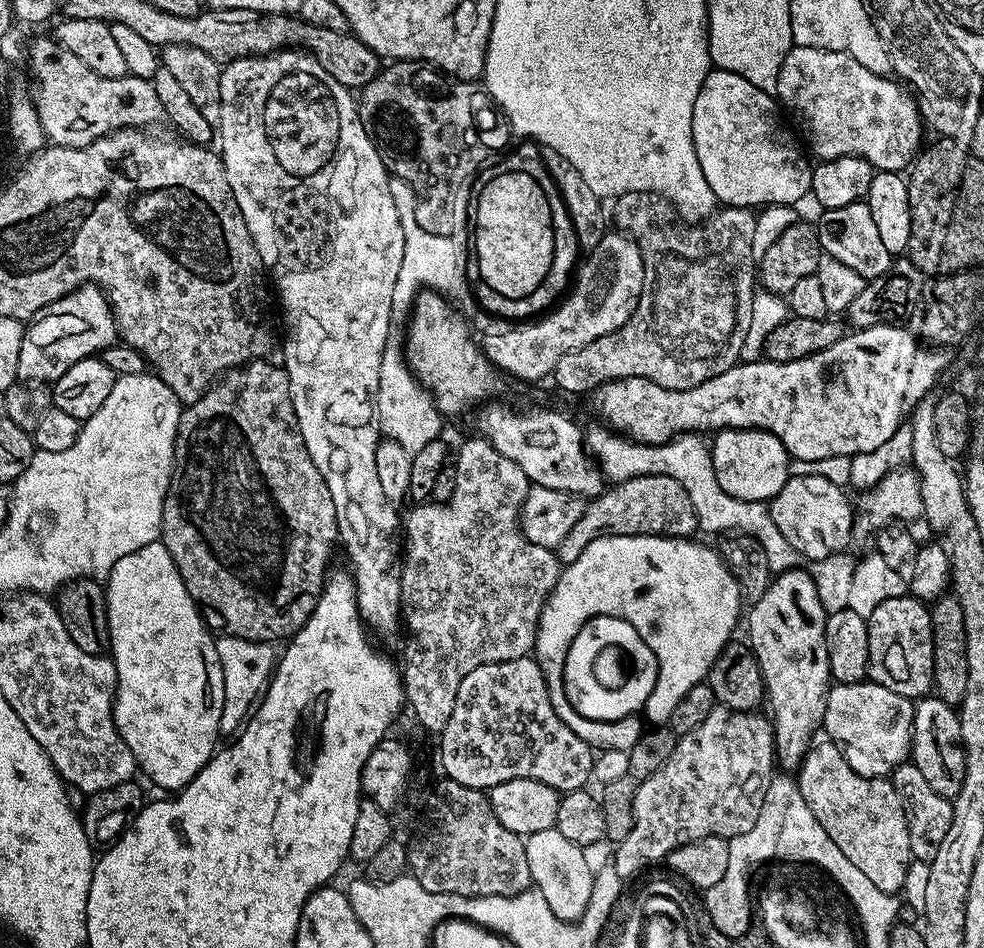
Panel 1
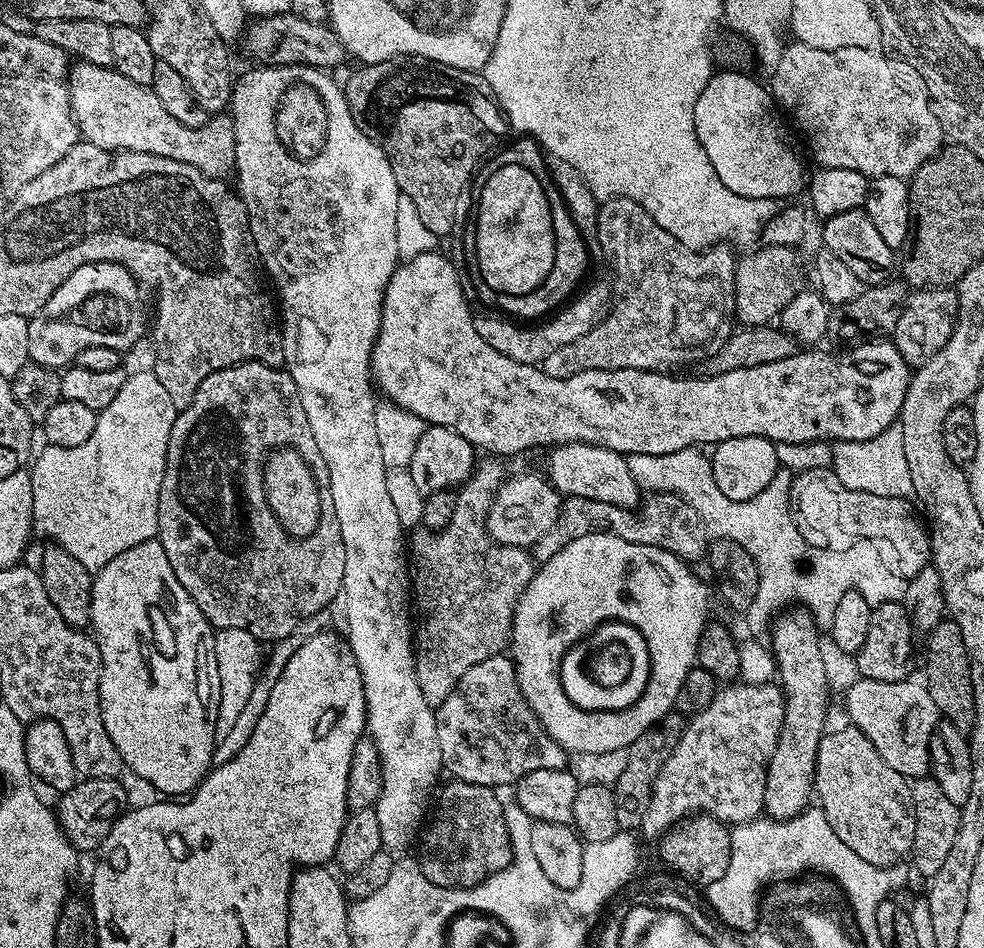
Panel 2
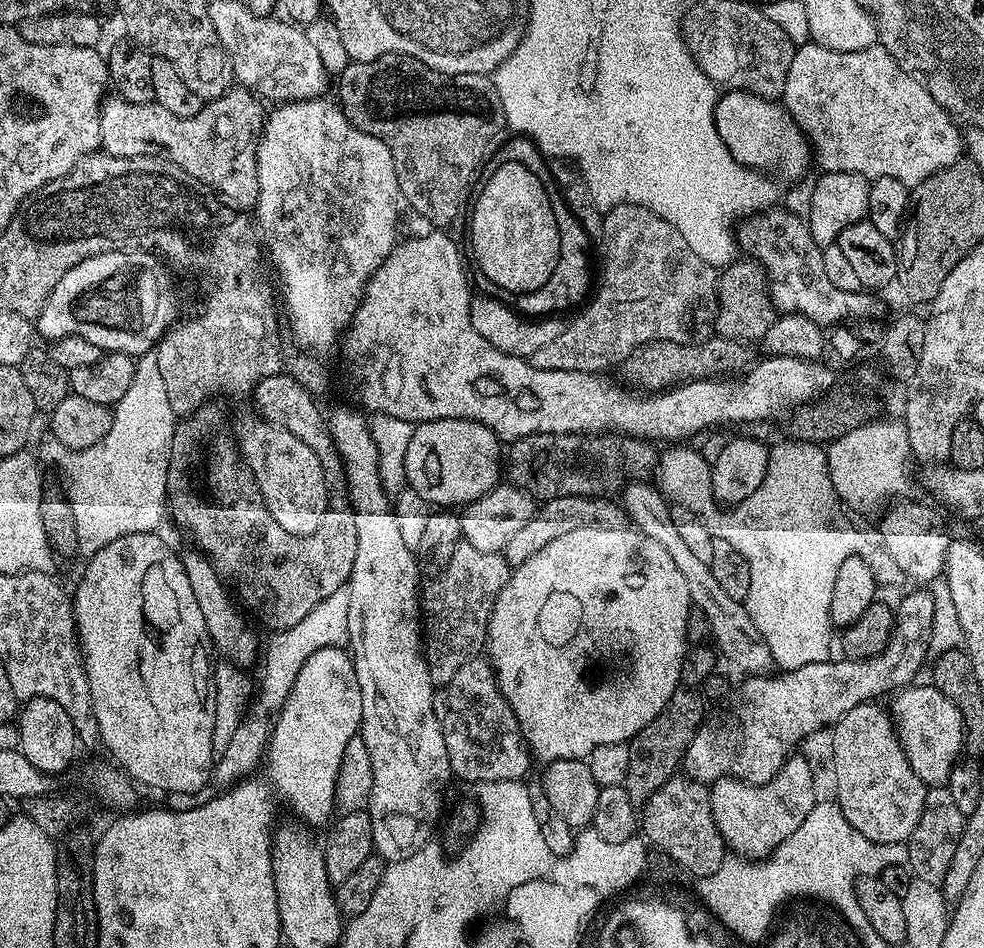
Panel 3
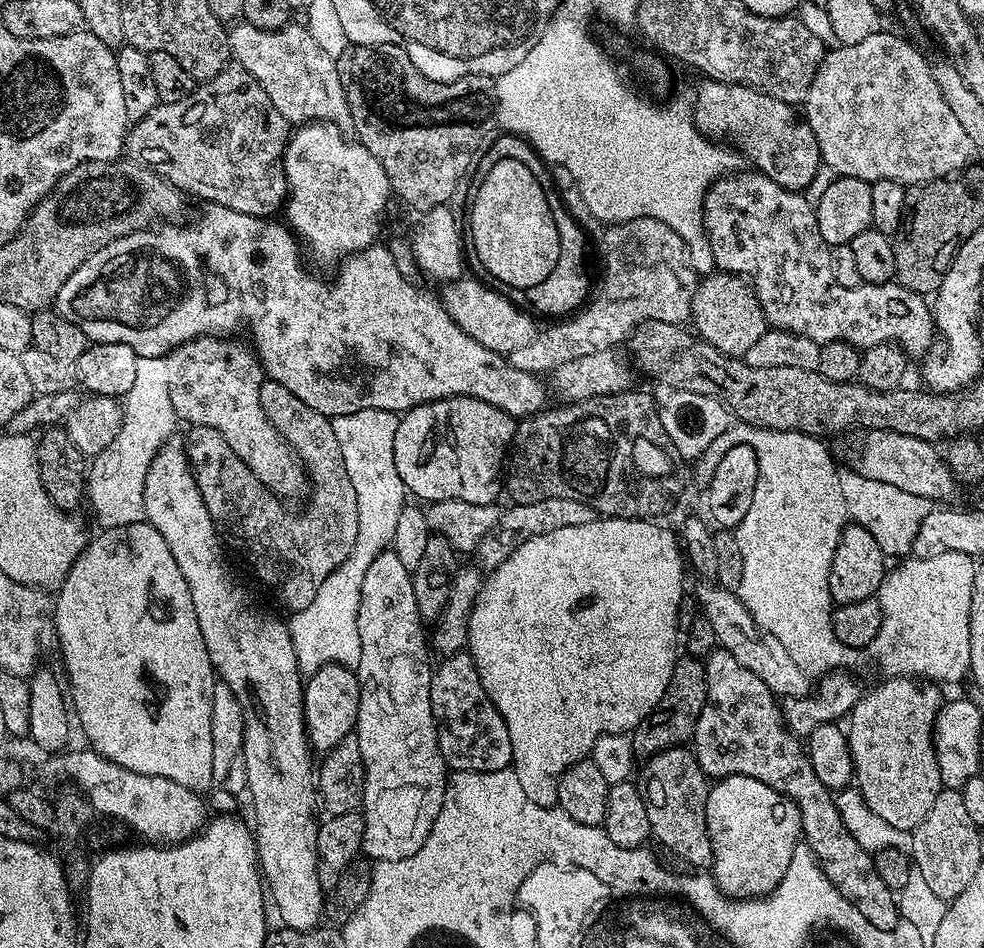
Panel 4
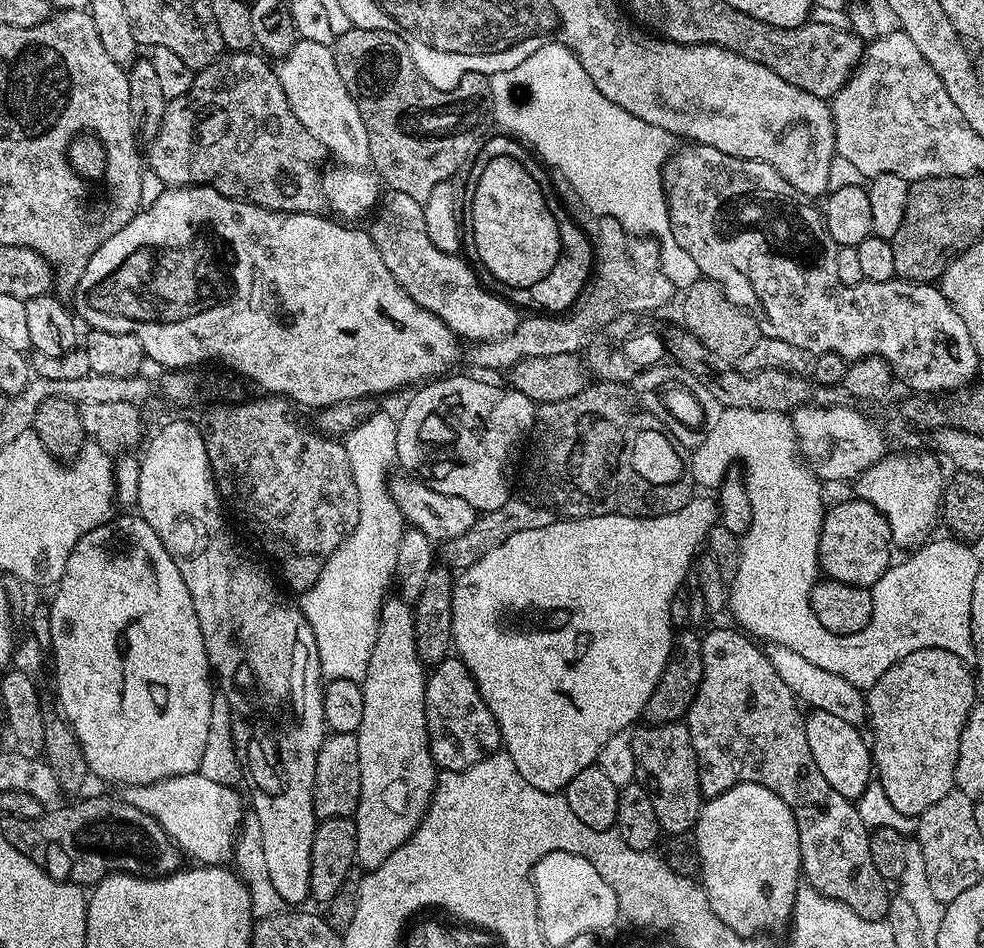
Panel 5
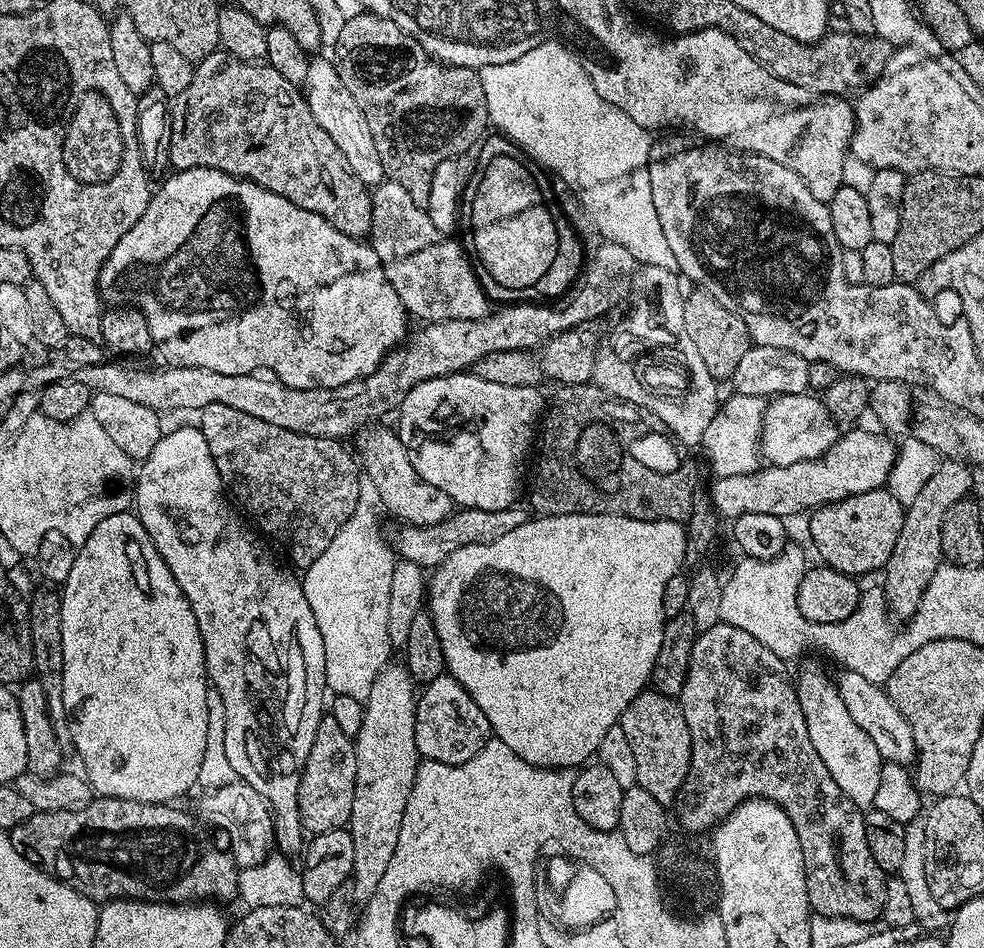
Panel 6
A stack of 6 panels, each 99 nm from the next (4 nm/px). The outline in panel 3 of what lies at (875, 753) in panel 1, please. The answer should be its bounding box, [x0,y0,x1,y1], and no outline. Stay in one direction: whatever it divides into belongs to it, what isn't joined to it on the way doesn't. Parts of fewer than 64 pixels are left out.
[890,683,964,786]

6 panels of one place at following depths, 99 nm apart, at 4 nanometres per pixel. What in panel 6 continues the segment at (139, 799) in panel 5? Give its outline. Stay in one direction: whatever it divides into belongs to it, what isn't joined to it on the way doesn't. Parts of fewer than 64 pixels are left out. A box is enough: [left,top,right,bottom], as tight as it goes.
[200,778,274,866]

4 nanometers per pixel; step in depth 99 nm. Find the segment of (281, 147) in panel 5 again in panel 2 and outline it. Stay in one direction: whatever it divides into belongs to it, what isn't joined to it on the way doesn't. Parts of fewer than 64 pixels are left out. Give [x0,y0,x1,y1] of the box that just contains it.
[67,62,236,180]

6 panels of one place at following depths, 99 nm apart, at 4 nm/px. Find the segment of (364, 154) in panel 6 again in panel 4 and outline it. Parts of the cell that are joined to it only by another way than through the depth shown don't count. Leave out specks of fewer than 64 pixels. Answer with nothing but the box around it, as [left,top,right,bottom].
[227,22,351,130]

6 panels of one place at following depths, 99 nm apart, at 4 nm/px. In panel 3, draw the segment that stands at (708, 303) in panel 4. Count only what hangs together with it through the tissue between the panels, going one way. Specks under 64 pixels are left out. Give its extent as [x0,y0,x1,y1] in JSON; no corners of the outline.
[715,258,778,341]

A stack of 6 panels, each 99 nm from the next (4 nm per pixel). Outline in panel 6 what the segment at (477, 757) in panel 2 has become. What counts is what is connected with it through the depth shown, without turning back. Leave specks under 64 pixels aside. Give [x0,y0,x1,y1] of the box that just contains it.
[414,674,492,764]

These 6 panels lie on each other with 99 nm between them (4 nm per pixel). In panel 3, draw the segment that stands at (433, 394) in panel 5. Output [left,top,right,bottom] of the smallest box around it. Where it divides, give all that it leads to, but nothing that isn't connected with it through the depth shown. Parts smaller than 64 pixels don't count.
[404,418,502,506]

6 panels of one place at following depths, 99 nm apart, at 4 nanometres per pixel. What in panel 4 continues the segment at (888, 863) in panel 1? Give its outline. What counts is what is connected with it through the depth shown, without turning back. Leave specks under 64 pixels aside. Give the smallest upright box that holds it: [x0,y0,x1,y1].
[846,676,942,832]

